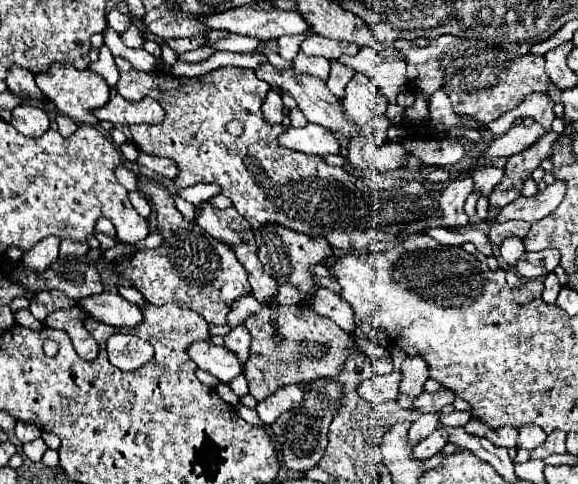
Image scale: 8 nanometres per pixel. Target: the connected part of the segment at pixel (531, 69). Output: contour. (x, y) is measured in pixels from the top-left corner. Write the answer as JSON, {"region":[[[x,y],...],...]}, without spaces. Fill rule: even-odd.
{"region":[[[454,35],[432,39],[424,49],[406,39],[396,39],[394,47],[408,63],[406,79],[412,89],[424,93],[426,101],[430,101],[434,91],[444,89],[452,101],[454,113],[460,117],[470,117],[476,123],[496,121],[506,111],[516,109],[526,99],[526,95],[536,91],[546,93],[550,87],[550,79],[544,69],[544,57],[540,55],[514,55],[500,47],[472,39],[458,39]]]}

